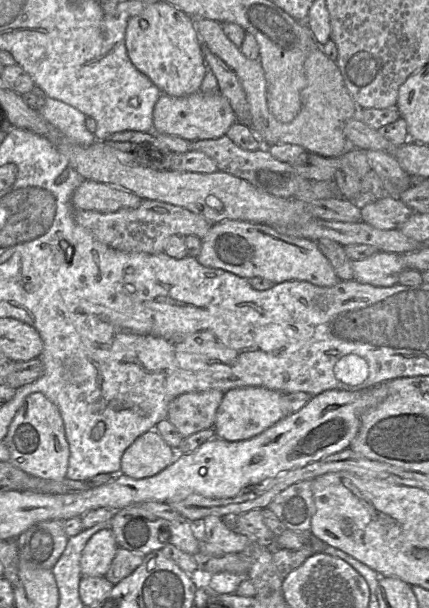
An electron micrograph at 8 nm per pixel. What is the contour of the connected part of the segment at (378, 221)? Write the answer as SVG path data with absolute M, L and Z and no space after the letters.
M384 197L360 210L361 222L381 230L400 229L413 214L401 200L392 197Z

